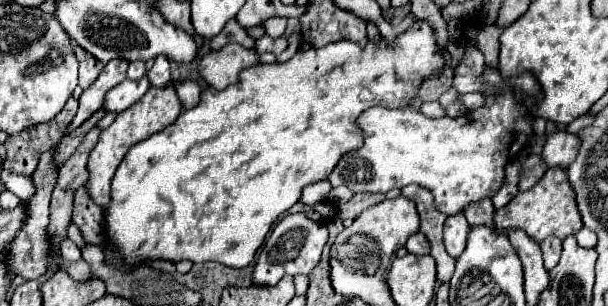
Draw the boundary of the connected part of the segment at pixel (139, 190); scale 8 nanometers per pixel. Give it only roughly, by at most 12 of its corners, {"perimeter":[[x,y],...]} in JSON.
{"perimeter":[[427,21],[253,65],[133,145],[107,261],[247,267],[445,69]]}

